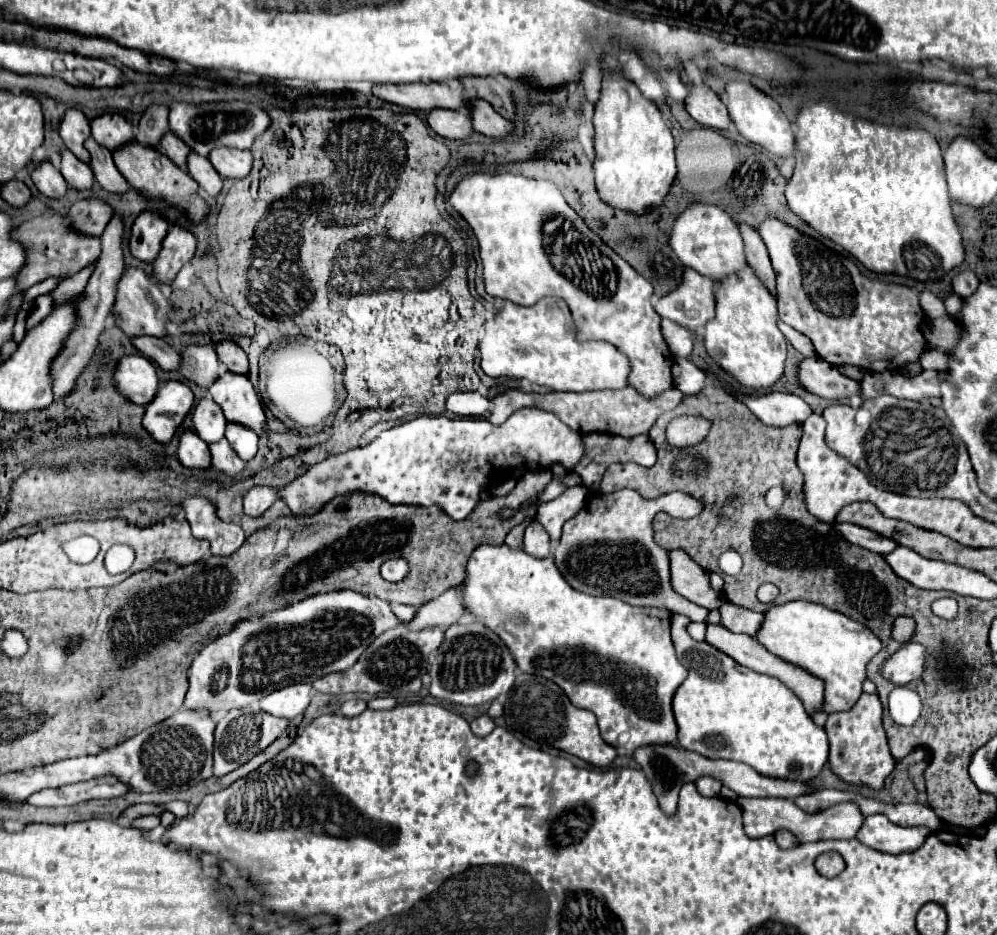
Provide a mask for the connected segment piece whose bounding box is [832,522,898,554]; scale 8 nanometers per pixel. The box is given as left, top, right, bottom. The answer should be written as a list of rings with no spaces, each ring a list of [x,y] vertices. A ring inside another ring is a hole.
[[[832,522],[832,528],[850,544],[854,546],[862,546],[866,550],[872,550],[872,552],[878,552],[878,554],[888,554],[892,552],[898,544],[890,538],[884,538],[868,528],[862,528],[862,526],[856,526],[856,524],[840,524],[840,522]]]

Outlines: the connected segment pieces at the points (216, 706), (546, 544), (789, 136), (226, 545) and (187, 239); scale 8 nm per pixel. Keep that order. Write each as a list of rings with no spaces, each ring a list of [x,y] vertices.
[[[352,590],[316,594],[284,610],[264,614],[256,620],[244,620],[236,624],[236,628],[230,634],[212,640],[194,656],[190,668],[190,690],[186,694],[184,708],[204,710],[206,714],[212,714],[214,720],[218,720],[228,710],[246,708],[250,704],[260,702],[260,698],[268,696],[276,688],[284,688],[298,682],[314,682],[326,674],[344,672],[356,664],[360,654],[374,642],[376,636],[398,624],[400,618],[392,612],[388,602],[374,596],[362,596]]]
[[[530,522],[524,536],[524,550],[536,558],[546,558],[552,552],[552,540],[540,522]]]
[[[732,82],[732,84],[726,86],[726,102],[728,102],[730,118],[736,124],[738,132],[744,136],[746,142],[758,144],[758,146],[762,146],[764,150],[768,150],[768,152],[772,152],[776,156],[794,154],[796,136],[792,132],[792,124],[788,122],[784,112],[780,110],[780,106],[770,96],[756,90],[752,84]]]
[[[188,496],[182,500],[182,510],[196,538],[210,540],[212,554],[236,552],[246,536],[240,526],[226,524],[216,516],[216,504],[204,496]]]
[[[178,226],[172,228],[162,242],[158,258],[154,260],[154,270],[152,270],[154,280],[158,284],[170,286],[176,274],[182,270],[182,266],[192,260],[194,252],[196,252],[196,238]]]

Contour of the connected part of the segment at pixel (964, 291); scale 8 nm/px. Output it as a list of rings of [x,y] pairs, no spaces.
[[[960,272],[956,278],[954,278],[954,292],[960,296],[960,298],[968,298],[976,286],[980,284],[980,280],[976,278],[974,272]]]

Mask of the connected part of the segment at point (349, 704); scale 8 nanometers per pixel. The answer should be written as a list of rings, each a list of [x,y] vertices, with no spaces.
[[[346,700],[346,702],[338,708],[338,714],[344,716],[344,718],[352,718],[352,716],[362,714],[364,708],[366,708],[366,702],[364,702],[364,700]]]

